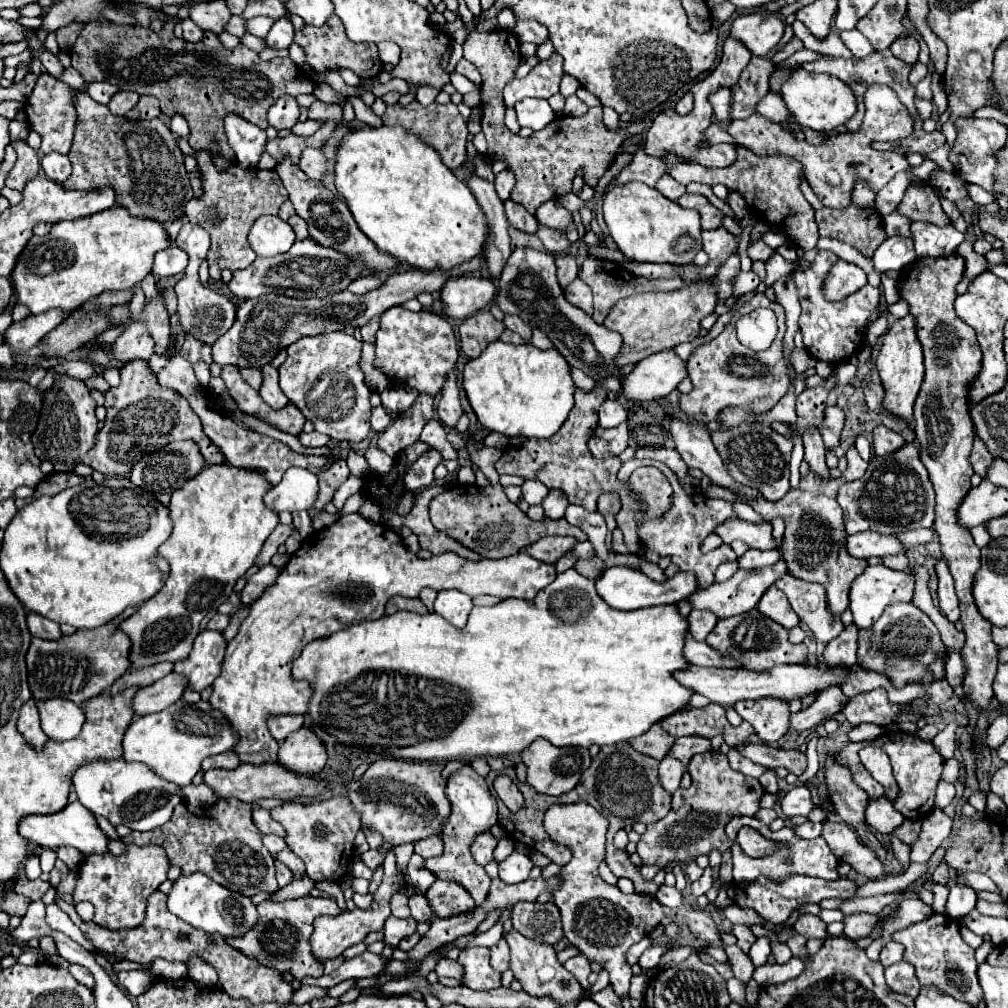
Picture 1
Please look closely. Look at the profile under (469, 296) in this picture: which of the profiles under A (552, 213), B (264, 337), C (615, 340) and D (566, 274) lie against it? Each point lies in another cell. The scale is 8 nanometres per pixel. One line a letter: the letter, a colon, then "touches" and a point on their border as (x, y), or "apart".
A: apart
B: touches (451, 278)
C: touches (497, 290)
D: apart

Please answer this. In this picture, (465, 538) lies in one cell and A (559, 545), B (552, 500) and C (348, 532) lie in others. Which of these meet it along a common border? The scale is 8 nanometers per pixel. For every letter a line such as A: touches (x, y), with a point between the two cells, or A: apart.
A: touches (548, 536)
B: touches (554, 519)
C: touches (501, 557)

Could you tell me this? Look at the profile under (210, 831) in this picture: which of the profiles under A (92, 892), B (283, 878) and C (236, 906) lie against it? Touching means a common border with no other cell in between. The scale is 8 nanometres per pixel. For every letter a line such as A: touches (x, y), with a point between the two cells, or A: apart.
A: touches (155, 844)
B: touches (275, 875)
C: touches (217, 883)

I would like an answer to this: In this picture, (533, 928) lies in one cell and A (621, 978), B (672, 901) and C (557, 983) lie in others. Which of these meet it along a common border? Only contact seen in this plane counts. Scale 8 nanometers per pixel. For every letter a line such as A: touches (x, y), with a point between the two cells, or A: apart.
A: touches (560, 916)
B: apart
C: touches (532, 938)

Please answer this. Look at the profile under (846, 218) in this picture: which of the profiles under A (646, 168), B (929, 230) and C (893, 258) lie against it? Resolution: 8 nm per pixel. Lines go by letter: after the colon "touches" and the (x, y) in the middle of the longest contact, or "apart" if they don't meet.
A: touches (816, 223)
B: apart
C: touches (877, 248)

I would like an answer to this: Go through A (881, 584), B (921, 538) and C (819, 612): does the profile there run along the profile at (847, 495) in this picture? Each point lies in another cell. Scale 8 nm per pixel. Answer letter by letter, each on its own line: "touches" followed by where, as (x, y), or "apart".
A: apart
B: touches (914, 528)
C: apart

